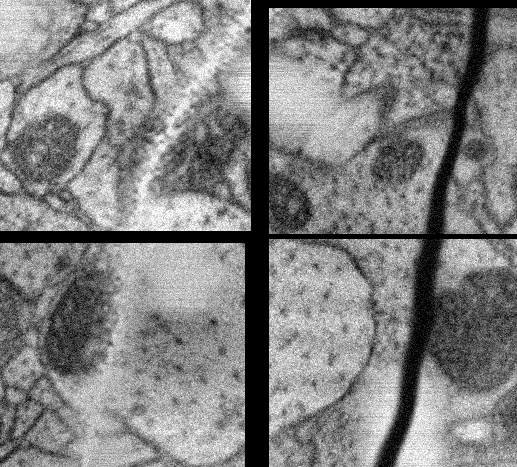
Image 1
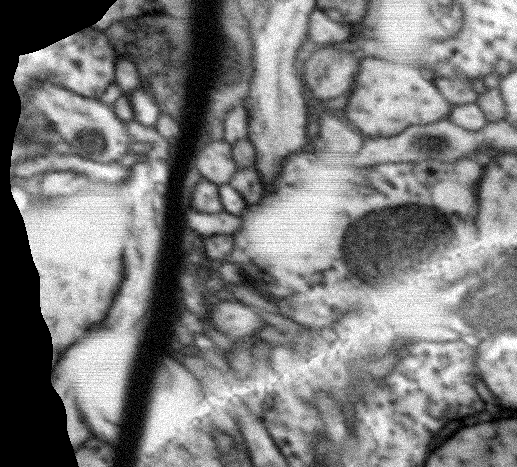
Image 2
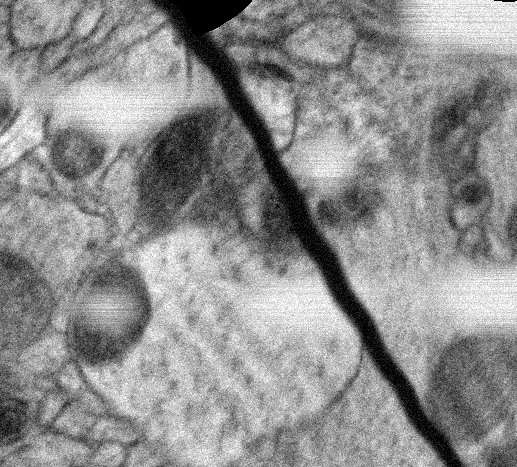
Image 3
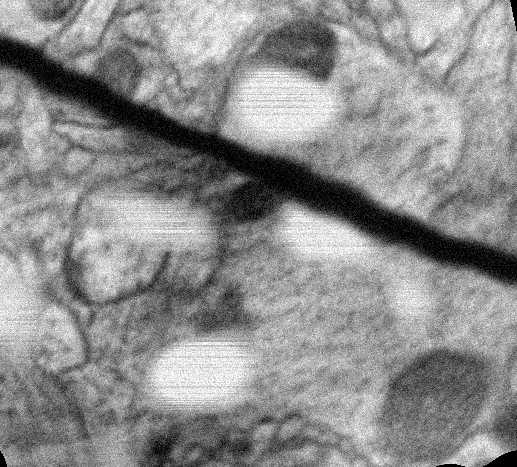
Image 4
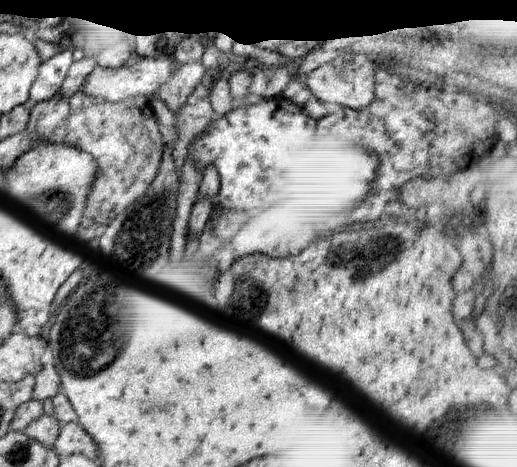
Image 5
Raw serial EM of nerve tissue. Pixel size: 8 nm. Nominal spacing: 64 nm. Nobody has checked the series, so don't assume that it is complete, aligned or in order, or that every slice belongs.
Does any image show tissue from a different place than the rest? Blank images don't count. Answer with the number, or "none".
2

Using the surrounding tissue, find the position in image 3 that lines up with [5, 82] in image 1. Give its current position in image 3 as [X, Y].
[51, 67]

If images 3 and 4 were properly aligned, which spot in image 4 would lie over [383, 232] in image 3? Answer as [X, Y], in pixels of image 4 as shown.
[259, 353]

